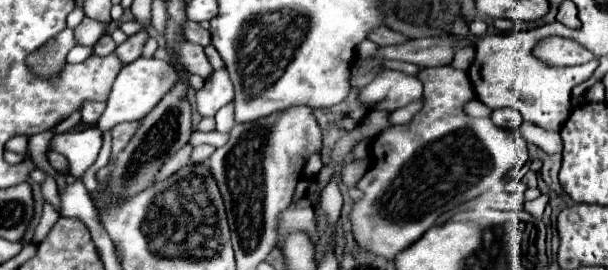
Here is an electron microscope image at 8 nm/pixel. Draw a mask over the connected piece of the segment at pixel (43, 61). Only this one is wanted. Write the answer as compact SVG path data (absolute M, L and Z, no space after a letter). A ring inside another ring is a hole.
M70 28L62 30L58 36L54 36L50 42L46 42L44 48L36 50L26 58L26 66L38 76L38 78L52 78L58 74L58 70L66 62L66 54L70 48L76 46L74 42L74 32Z

